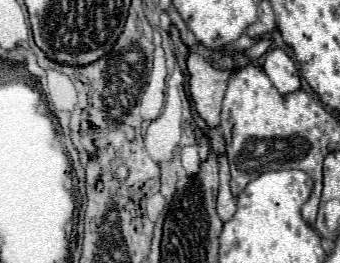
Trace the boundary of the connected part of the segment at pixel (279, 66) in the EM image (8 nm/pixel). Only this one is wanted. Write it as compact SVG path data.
M275 48L271 52L267 52L265 56L265 64L263 64L265 74L271 78L273 86L285 96L291 94L295 90L301 88L301 80L299 80L299 72L295 62L281 50Z

